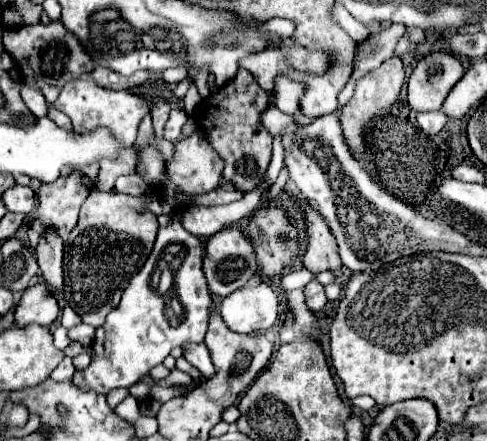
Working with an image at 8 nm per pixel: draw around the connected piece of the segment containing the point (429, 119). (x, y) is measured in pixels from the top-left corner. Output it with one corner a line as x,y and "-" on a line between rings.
437,110
437,112
421,112
421,114
417,114
417,122
419,122
419,126
421,126
421,130
425,134
437,134
445,126
447,116
441,110

